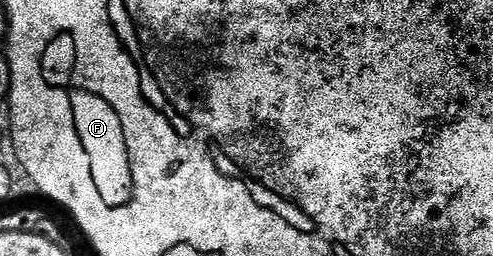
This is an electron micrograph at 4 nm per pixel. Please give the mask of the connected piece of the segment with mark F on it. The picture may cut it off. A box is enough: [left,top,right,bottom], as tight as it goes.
[67,80,139,216]

